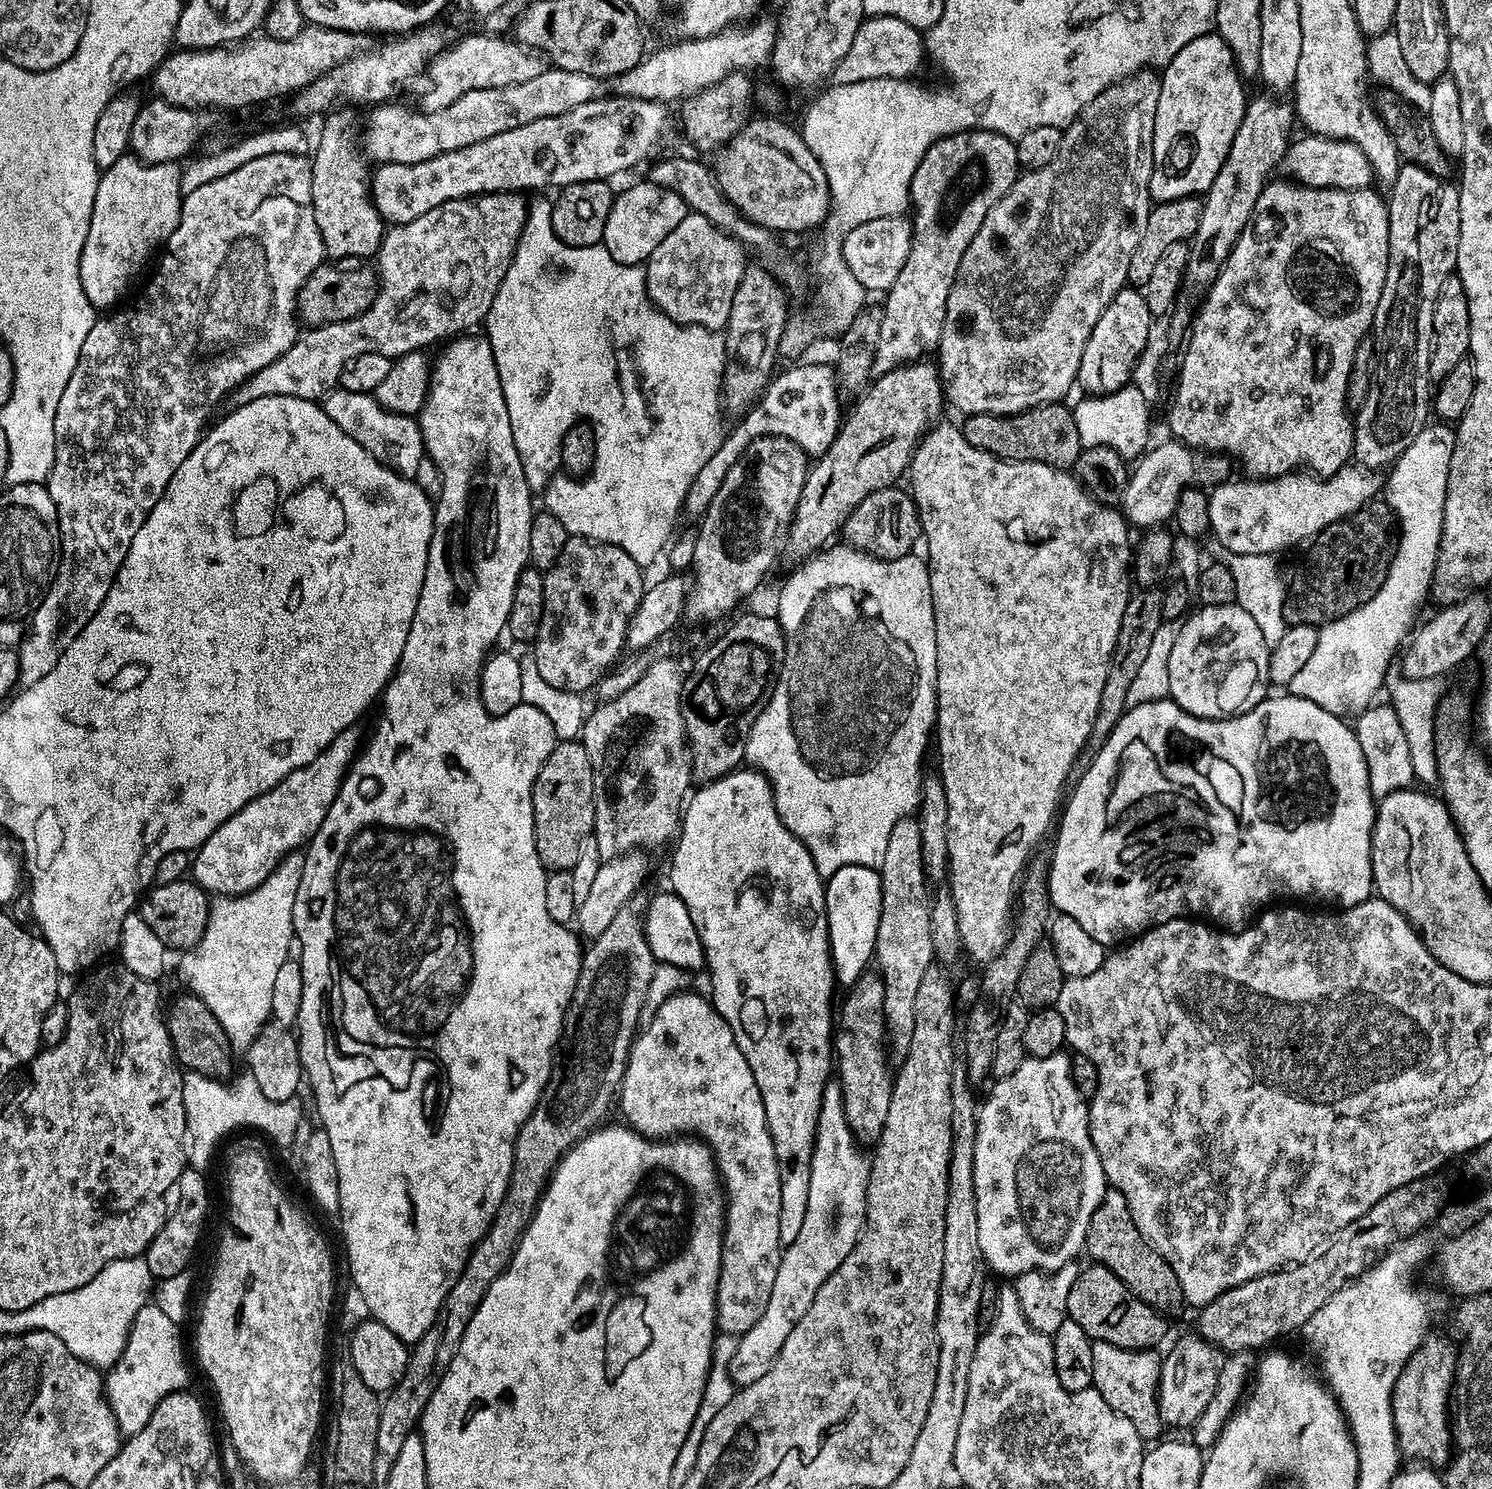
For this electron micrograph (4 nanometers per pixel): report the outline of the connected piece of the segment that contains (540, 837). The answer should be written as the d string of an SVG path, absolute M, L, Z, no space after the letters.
M579 739L562 740L556 749L542 762L538 778L532 783L532 813L534 814L534 842L538 858L548 872L571 872L581 853L582 838L593 835L596 826L596 795L594 774L590 766L590 754L586 754Z

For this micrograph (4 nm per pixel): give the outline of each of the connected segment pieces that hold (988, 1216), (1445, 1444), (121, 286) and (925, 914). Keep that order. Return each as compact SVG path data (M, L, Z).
M1063 1051L1050 1054L1046 1058L1028 1056L1006 1078L996 1080L993 1088L989 1090L988 1097L983 1097L978 1111L978 1134L974 1148L974 1198L978 1206L978 1244L982 1246L984 1263L989 1269L1001 1272L1004 1276L1015 1278L1023 1272L1054 1272L1058 1269L1073 1263L1077 1259L1076 1255L1085 1251L1087 1242L1087 1232L1090 1230L1091 1218L1094 1217L1094 1210L1102 1202L1106 1191L1106 1181L1102 1162L1098 1158L1098 1150L1094 1150L1094 1142L1090 1138L1090 1122L1088 1121L1088 1100L1080 1093L1079 1086L1072 1076L1071 1064L1072 1056Z
M1429 1335L1400 1371L1392 1391L1392 1413L1401 1457L1424 1466L1447 1465L1453 1451L1450 1397L1454 1392L1458 1348L1444 1336Z
M125 154L101 171L86 246L82 246L80 255L82 290L93 308L115 309L147 266L152 251L154 256L157 249L167 244L170 234L174 234L180 221L181 169L176 162L148 164L137 156Z
M915 819L899 820L890 830L886 858L878 869L882 882L882 918L878 918L875 967L885 986L884 1018L887 1028L886 1048L893 1061L906 1058L910 1034L914 1034L914 998L922 978L929 975L932 955L930 910L933 893L928 892L930 877L924 871L920 825Z

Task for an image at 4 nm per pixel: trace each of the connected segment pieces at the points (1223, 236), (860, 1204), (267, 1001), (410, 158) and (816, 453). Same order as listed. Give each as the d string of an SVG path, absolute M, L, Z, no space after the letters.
M1268 96L1249 99L1242 126L1238 126L1238 134L1234 134L1234 142L1230 142L1230 154L1226 154L1226 162L1222 162L1218 178L1214 178L1208 191L1203 193L1202 218L1198 218L1198 230L1188 245L1182 289L1185 297L1203 297L1218 278L1230 250L1234 250L1242 230L1254 214L1254 206L1273 175L1272 168L1277 169L1284 159L1290 143L1288 131L1292 128L1292 120L1294 124L1294 108L1284 98Z
M829 1082L822 1094L816 1141L810 1158L810 1202L806 1202L806 1219L802 1221L802 1230L798 1230L798 1238L781 1251L774 1290L770 1290L770 1302L766 1302L762 1318L737 1339L736 1350L728 1363L728 1375L733 1385L758 1382L758 1378L770 1370L782 1350L782 1342L790 1338L790 1330L798 1318L810 1310L814 1294L818 1294L826 1278L846 1262L850 1250L854 1250L864 1235L864 1226L868 1222L866 1190L872 1161L869 1153L860 1152L860 1149L861 1145L847 1124L839 1083Z
M289 854L253 892L243 896L216 896L208 906L208 921L202 938L195 948L185 951L180 960L180 972L190 992L200 998L218 1018L226 1038L237 1053L247 1053L248 1047L269 1023L272 999L276 996L276 983L280 971L288 960L288 951L294 948L294 898L298 898L298 882L302 882L303 855Z
M552 66L538 74L538 78L530 78L530 82L470 90L470 94L462 94L458 102L440 112L415 112L396 104L400 102L388 102L369 111L372 113L368 116L368 125L362 128L362 151L369 161L377 165L426 162L443 152L462 150L462 146L474 146L474 142L494 138L494 134L502 134L502 130L514 130L538 118L566 114L566 110L574 110L574 106L582 106L582 102L597 99L601 95L600 84L595 76Z
M796 364L785 372L777 371L768 382L768 387L760 393L758 399L747 409L748 412L736 425L731 425L724 440L710 454L706 466L694 474L694 482L690 490L684 493L683 511L695 518L703 517L710 506L714 494L718 494L718 486L726 482L726 474L738 458L760 436L781 436L792 440L809 458L819 458L834 442L840 433L842 411L840 412L840 396L836 393L838 377L833 365L829 364Z

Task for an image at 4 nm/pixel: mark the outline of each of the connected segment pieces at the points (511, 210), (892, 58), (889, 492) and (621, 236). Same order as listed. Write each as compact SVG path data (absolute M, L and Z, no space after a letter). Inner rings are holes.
M485 192L482 196L475 198L465 198L462 200L447 200L442 202L442 206L434 206L434 210L426 210L426 214L422 214L418 218L414 218L414 222L406 222L389 227L384 233L384 240L380 243L380 250L374 257L374 267L378 273L378 291L374 302L361 316L356 316L353 320L346 322L334 322L333 324L322 324L319 328L308 328L307 331L297 339L294 346L290 346L290 350L286 350L286 354L282 354L274 362L270 362L270 366L262 366L262 370L258 370L253 376L249 376L235 392L231 393L230 400L233 405L248 404L252 400L258 398L266 398L267 396L293 396L294 398L302 398L303 400L323 401L324 397L337 387L340 383L340 375L342 370L354 358L358 358L358 354L382 354L383 356L397 357L405 356L408 352L418 352L428 350L431 344L439 345L441 342L447 341L449 338L455 337L457 334L467 333L469 330L481 323L490 310L490 302L494 302L494 294L498 294L498 286L502 286L502 278L506 278L506 270L512 261L514 250L518 246L518 238L524 229L524 223L528 217L530 207L529 201L518 192Z
M870 16L860 23L846 58L836 64L830 80L832 84L862 82L883 76L906 80L915 77L923 60L926 60L926 49L921 29L910 26L910 22L902 22L902 18Z
M900 486L874 490L870 498L862 498L858 506L850 514L850 518L844 523L842 536L845 536L851 547L859 548L870 556L876 556L879 560L897 560L909 555L912 548L921 539L920 515L916 513L916 504L911 495L904 492Z
M651 182L632 184L625 192L615 193L610 206L610 218L606 218L606 230L602 241L610 250L610 258L623 264L643 265L658 250L662 238L682 222L690 211L688 204L674 190L663 188Z

